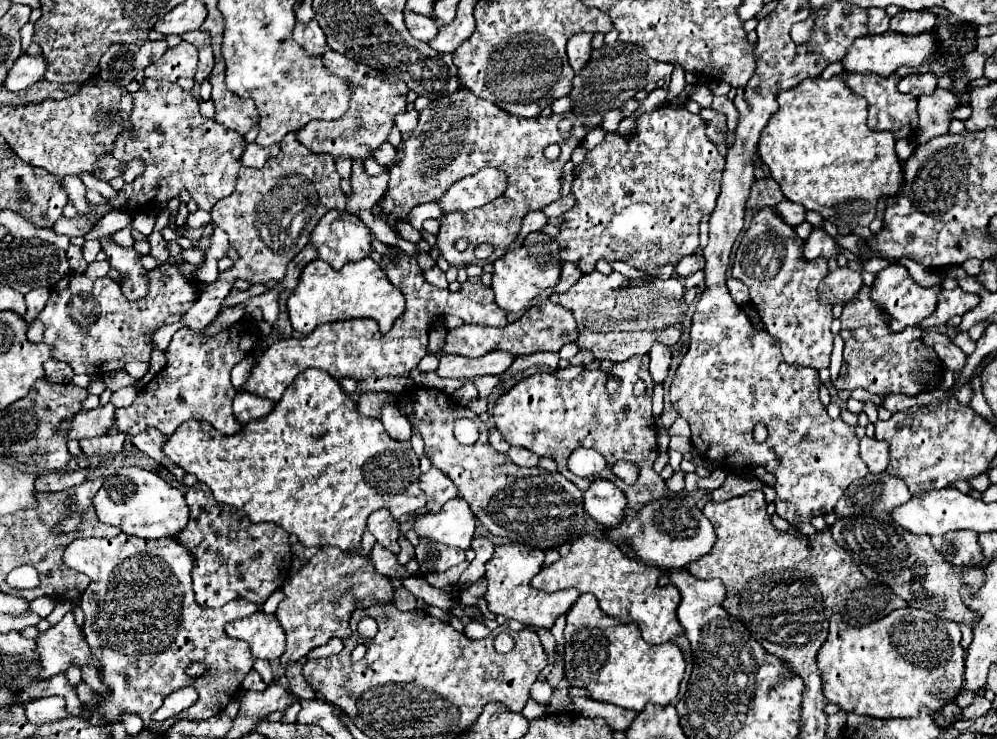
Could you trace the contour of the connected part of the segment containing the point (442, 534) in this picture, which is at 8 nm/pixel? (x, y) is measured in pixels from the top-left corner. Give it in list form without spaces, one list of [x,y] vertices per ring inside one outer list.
[[[462,497],[450,499],[438,513],[424,513],[414,519],[418,539],[468,549],[474,535],[474,513]]]

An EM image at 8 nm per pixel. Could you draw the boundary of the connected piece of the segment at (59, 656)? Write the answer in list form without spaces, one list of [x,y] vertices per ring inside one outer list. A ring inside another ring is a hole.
[[[68,611],[60,623],[56,623],[46,633],[40,633],[36,639],[38,655],[42,663],[40,677],[52,677],[56,673],[62,673],[68,669],[70,663],[78,663],[80,667],[86,663],[92,663],[100,669],[100,665],[92,659],[92,653],[88,649],[88,643],[84,641],[82,629],[74,623],[72,611]]]

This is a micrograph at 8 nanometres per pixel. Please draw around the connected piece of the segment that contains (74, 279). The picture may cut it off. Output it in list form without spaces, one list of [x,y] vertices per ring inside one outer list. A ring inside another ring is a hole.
[[[168,241],[168,251],[168,261],[148,271],[148,297],[140,301],[128,301],[120,293],[120,287],[108,277],[92,281],[84,273],[70,273],[60,279],[36,317],[44,323],[44,343],[54,345],[52,357],[68,363],[74,373],[88,375],[118,371],[130,361],[148,362],[152,348],[146,334],[162,325],[166,317],[186,313],[200,297],[200,283],[186,279],[180,271],[184,259],[178,241]],[[164,271],[170,273],[170,281],[166,285],[160,283],[160,275]]]

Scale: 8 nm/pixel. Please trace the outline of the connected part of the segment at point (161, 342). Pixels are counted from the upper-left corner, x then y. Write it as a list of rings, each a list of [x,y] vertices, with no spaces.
[[[179,321],[177,323],[172,323],[172,325],[164,325],[164,329],[160,329],[156,335],[154,335],[154,341],[156,341],[156,345],[162,349],[162,351],[166,351],[166,347],[168,347],[168,343],[170,343],[170,339],[172,339],[172,335],[184,327],[184,323]]]

